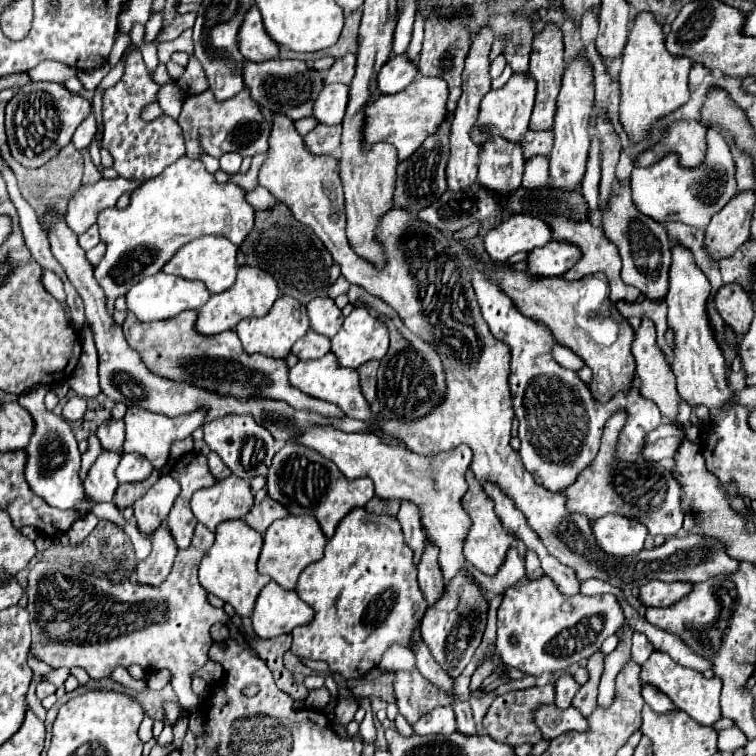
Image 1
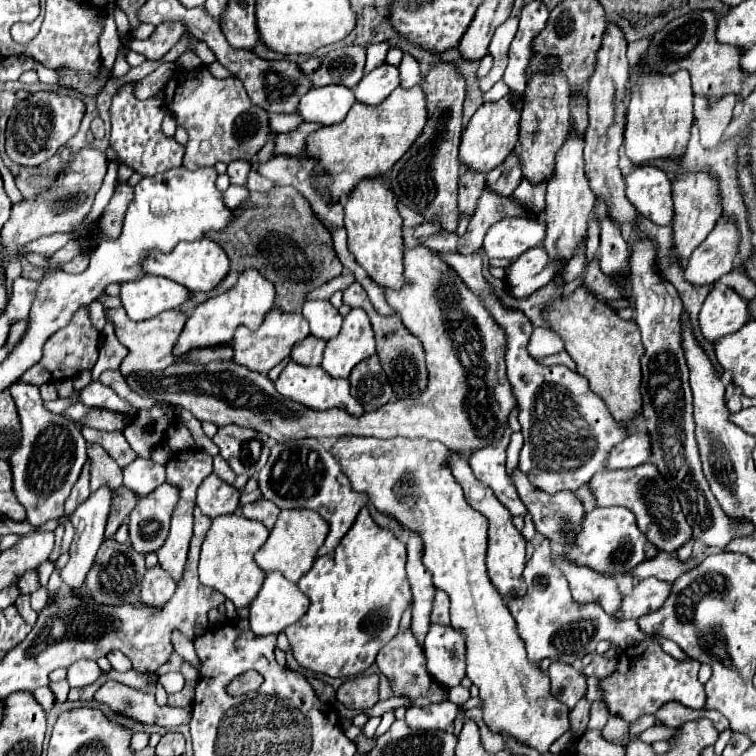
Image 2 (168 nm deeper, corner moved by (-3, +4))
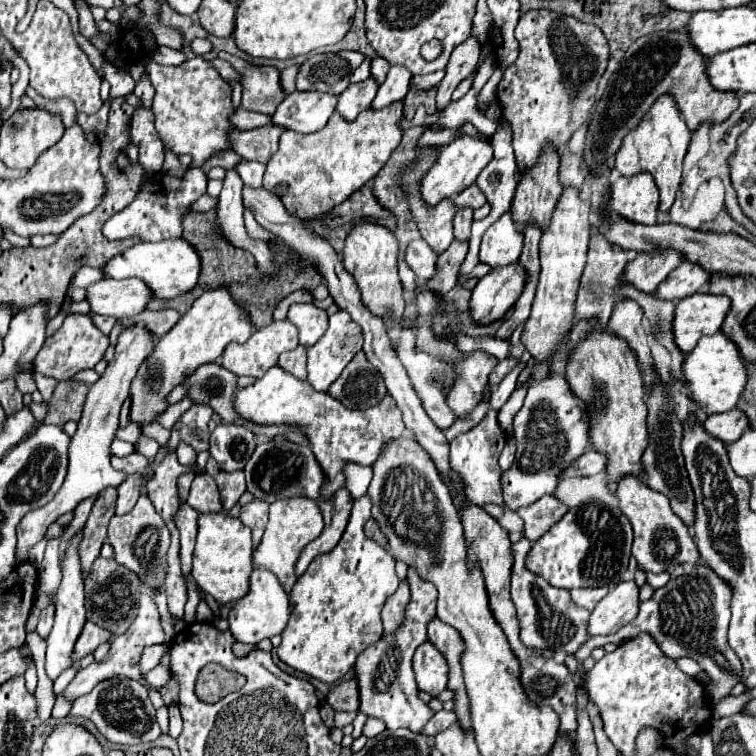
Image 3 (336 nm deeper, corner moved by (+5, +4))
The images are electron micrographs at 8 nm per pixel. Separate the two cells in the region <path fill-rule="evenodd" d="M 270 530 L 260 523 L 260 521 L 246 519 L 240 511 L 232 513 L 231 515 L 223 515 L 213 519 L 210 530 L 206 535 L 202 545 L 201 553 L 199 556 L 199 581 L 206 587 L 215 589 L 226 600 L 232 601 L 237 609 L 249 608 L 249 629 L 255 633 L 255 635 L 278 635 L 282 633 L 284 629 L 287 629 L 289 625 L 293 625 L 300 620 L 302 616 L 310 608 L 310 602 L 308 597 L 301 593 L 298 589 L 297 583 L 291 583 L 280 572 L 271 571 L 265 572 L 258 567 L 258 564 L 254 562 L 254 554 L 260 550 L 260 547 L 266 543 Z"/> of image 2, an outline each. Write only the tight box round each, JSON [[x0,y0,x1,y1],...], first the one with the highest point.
[[199,511,270,609],[249,572,310,636]]

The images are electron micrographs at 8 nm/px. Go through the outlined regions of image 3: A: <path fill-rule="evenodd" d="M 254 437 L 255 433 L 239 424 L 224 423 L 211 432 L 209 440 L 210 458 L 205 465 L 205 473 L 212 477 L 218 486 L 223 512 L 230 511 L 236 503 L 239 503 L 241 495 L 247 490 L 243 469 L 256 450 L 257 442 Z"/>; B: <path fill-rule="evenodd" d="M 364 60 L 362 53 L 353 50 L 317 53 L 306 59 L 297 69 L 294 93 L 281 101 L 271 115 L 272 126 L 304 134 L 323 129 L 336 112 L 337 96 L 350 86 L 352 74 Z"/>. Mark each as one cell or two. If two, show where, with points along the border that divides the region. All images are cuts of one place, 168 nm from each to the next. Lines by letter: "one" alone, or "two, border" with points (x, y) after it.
A: two, border (210, 455), (217, 466), (224, 471), (242, 470)
B: two, border (295, 90), (329, 92), (336, 96)

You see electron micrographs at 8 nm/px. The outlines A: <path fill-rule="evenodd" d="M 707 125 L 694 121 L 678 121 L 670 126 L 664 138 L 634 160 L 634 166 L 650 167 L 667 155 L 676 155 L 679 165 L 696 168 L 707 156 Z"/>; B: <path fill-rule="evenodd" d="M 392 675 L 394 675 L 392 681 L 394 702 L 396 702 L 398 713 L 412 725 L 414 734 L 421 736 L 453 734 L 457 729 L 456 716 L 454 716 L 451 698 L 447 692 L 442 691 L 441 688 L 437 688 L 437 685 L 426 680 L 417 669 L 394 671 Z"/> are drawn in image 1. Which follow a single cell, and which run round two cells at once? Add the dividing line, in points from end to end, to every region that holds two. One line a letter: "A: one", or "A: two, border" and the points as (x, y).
A: one
B: two, border (450, 703), (436, 706), (427, 711), (412, 725)

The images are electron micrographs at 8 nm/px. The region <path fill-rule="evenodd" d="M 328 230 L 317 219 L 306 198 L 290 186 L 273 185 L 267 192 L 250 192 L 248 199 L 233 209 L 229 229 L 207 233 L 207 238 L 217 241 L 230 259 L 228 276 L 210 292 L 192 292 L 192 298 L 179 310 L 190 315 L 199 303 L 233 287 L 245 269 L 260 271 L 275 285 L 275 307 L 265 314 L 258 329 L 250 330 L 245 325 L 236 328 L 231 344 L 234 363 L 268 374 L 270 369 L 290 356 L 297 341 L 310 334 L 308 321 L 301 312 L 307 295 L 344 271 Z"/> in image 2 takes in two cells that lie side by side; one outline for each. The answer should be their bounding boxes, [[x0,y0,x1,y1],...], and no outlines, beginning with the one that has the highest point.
[[179,185,344,314],[233,307,310,374]]

